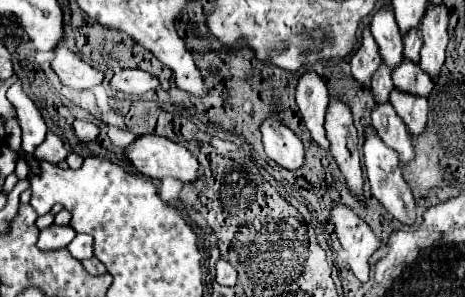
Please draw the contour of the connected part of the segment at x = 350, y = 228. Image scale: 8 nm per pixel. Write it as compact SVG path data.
M333 203L333 225L341 247L348 253L348 264L359 281L369 279L367 259L379 247L379 239L373 235L371 227L345 203Z

